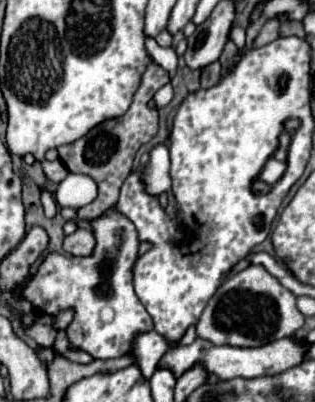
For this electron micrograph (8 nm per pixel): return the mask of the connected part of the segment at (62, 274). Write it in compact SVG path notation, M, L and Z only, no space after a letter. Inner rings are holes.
M115 206L105 210L101 216L93 218L91 228L95 236L93 252L89 256L71 256L71 258L55 256L55 252L49 252L41 260L35 276L25 284L23 298L31 302L41 314L47 314L53 318L65 310L73 310L73 320L65 330L71 346L89 352L93 358L119 358L131 352L133 342L139 334L153 330L153 318L149 316L149 312L145 310L145 306L141 304L141 300L135 296L135 290L133 290L133 268L139 260L141 240L139 240L135 224L125 214L121 214ZM107 310L111 310L113 314L111 320L103 318Z

